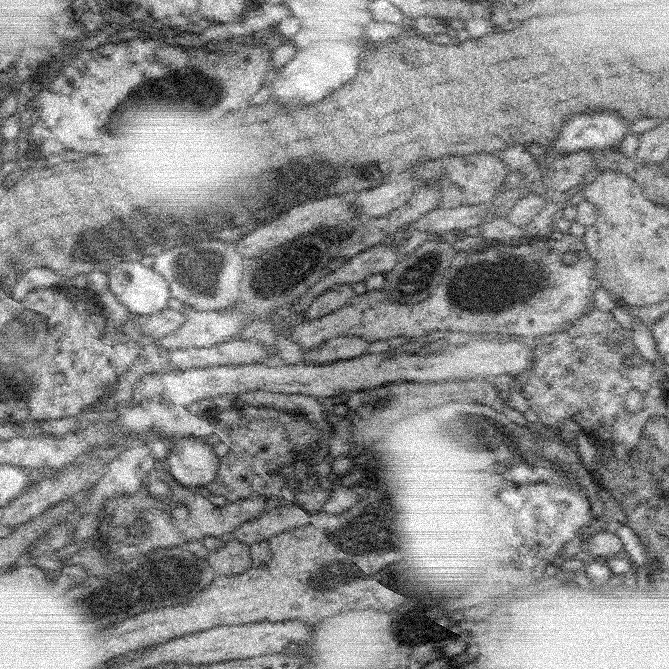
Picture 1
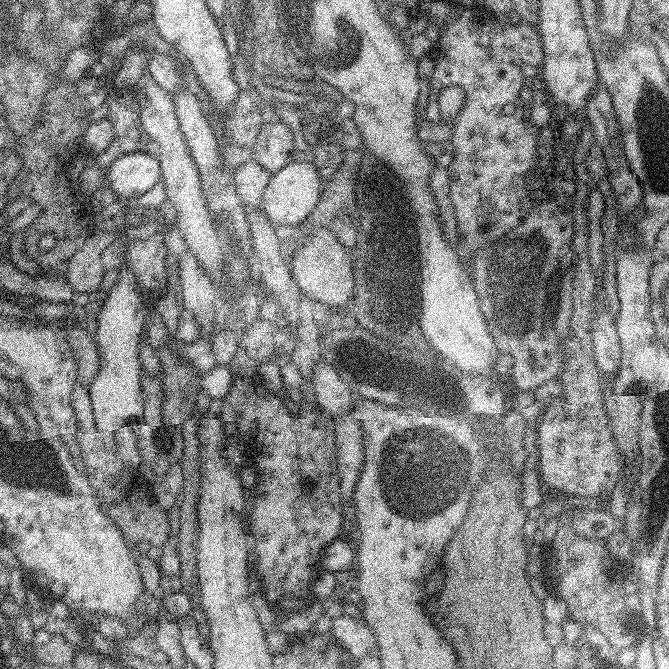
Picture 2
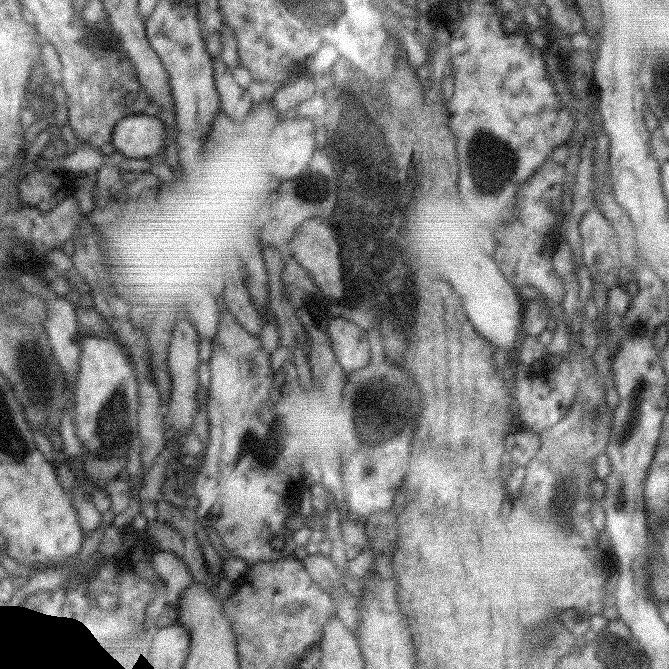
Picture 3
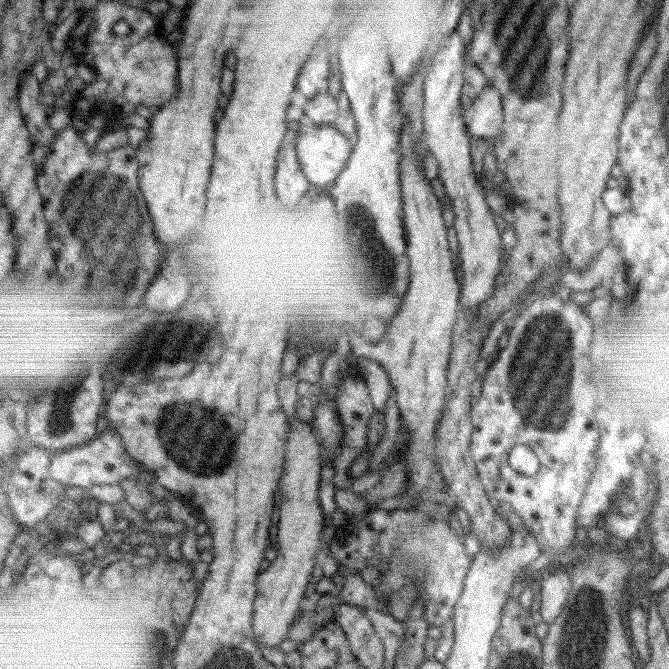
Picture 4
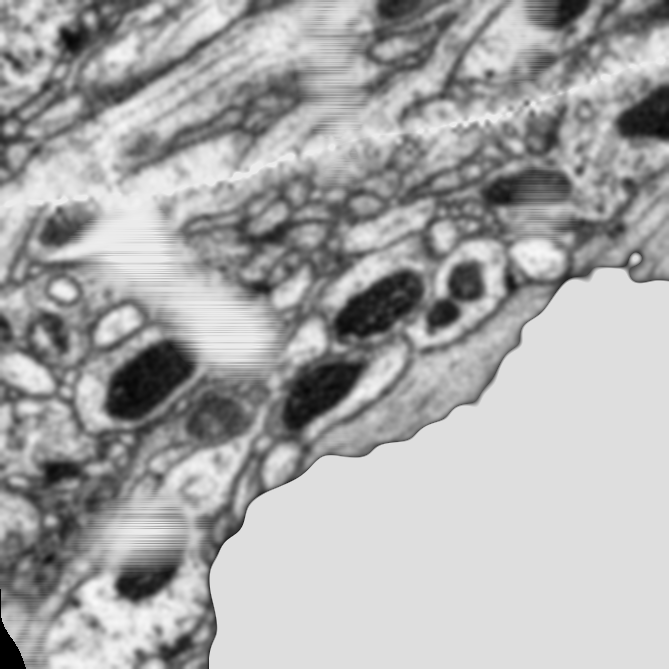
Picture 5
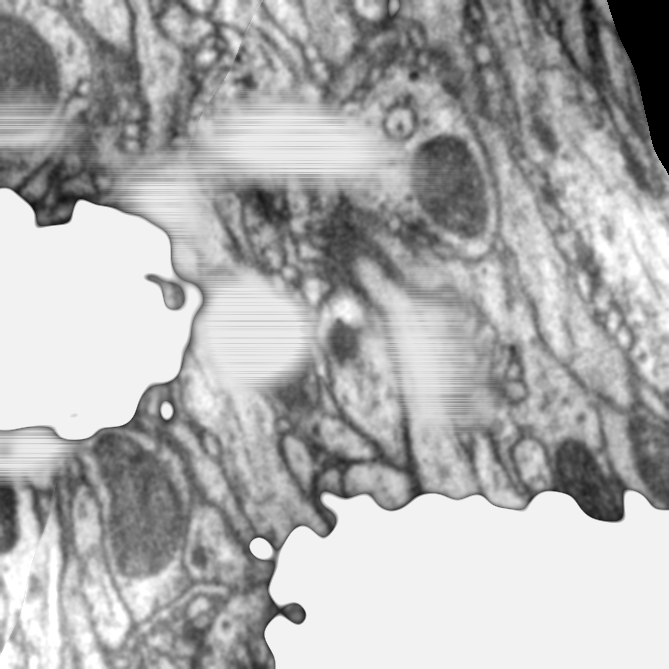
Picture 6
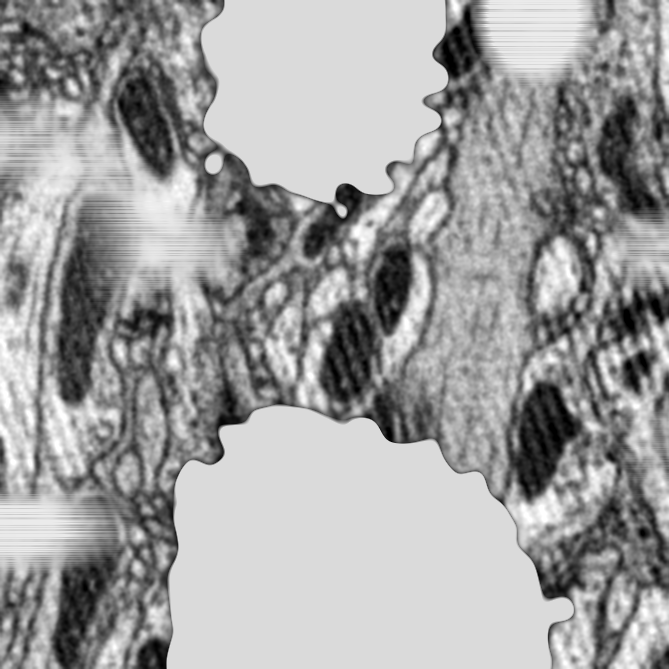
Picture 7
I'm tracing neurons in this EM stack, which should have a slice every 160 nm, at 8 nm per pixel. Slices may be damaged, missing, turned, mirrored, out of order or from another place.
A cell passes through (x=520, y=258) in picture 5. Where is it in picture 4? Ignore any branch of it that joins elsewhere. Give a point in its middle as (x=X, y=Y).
(x=321, y=152)

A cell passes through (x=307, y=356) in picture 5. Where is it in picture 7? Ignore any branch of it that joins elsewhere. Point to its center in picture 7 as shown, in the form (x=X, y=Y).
(x=333, y=290)

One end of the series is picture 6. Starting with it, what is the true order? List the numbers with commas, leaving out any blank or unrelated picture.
6, 4, 2, 3, 1, 7, 5

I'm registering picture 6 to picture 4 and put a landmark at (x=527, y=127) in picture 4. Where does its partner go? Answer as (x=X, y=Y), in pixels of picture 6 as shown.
(x=552, y=417)

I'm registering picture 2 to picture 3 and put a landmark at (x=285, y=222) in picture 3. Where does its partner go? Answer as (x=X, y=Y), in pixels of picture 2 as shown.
(x=296, y=260)

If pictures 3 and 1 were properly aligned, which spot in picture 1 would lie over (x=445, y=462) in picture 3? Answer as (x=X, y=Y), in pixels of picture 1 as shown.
(x=462, y=105)

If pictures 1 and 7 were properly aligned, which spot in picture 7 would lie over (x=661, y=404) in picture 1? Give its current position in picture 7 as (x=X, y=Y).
(x=171, y=1)

